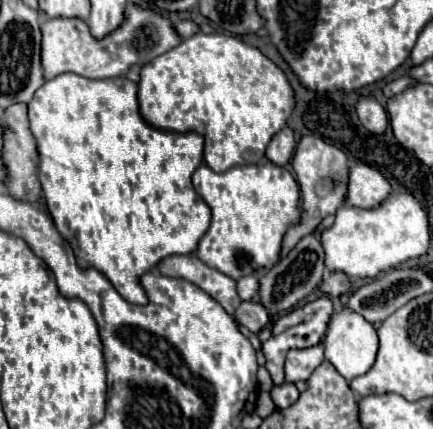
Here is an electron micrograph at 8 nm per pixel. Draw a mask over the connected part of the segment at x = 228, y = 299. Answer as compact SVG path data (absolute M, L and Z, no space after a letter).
M195 253L165 257L163 261L159 261L157 269L161 271L161 275L185 279L197 285L199 289L209 293L229 315L233 315L241 303L237 295L237 283L217 269L207 267L201 259L197 259Z

